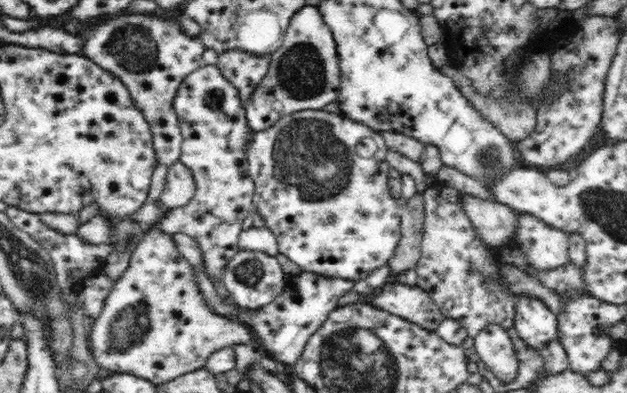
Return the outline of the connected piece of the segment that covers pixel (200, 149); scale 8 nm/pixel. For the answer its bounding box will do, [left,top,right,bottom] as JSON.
[157,64,254,307]

